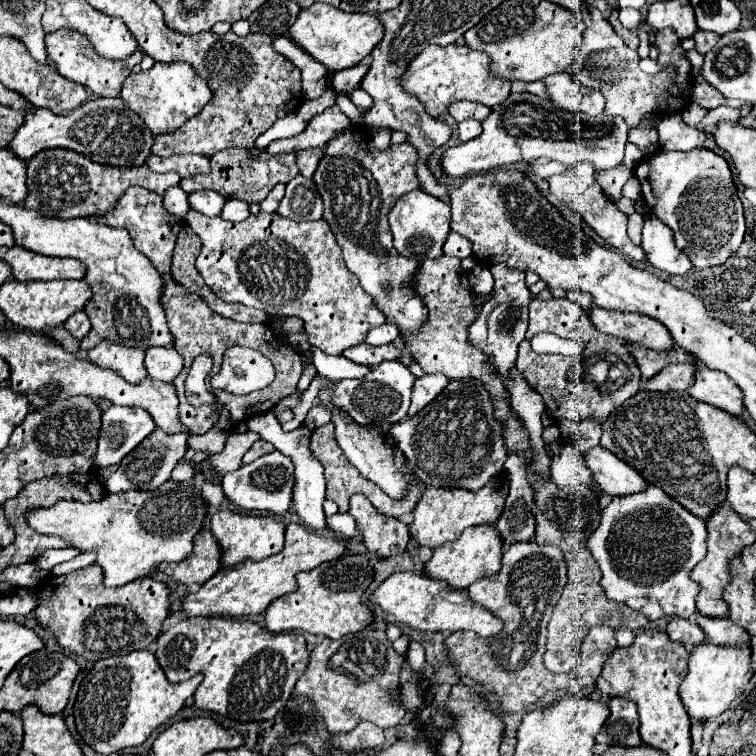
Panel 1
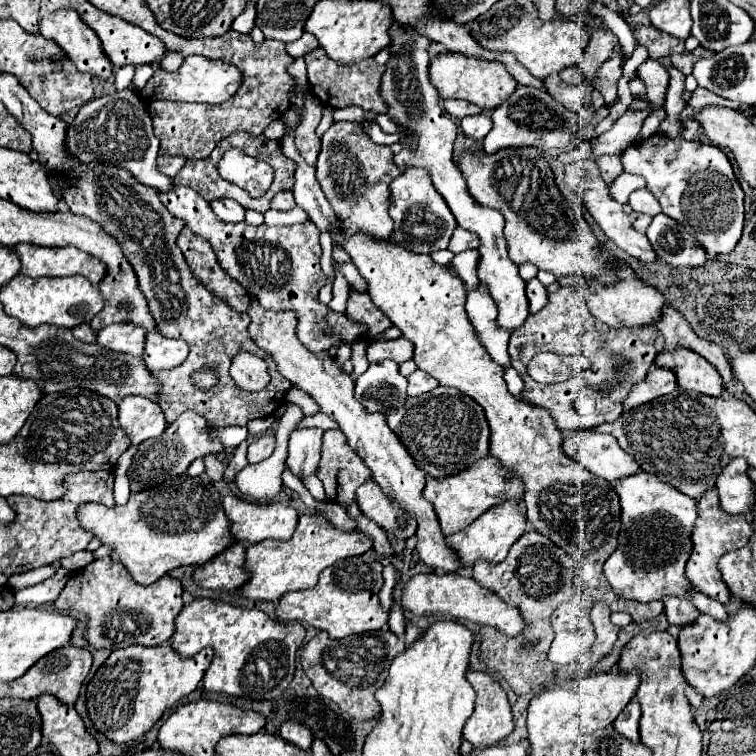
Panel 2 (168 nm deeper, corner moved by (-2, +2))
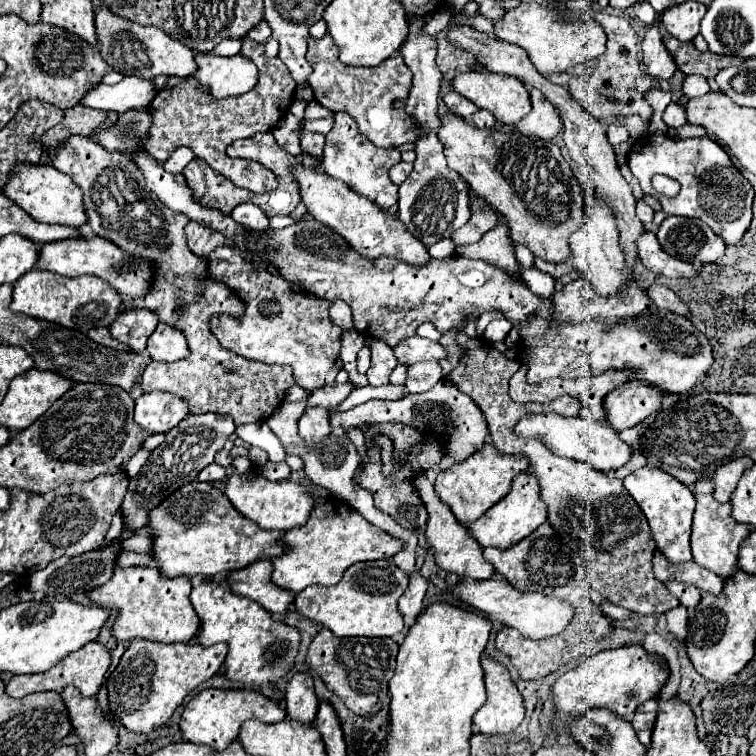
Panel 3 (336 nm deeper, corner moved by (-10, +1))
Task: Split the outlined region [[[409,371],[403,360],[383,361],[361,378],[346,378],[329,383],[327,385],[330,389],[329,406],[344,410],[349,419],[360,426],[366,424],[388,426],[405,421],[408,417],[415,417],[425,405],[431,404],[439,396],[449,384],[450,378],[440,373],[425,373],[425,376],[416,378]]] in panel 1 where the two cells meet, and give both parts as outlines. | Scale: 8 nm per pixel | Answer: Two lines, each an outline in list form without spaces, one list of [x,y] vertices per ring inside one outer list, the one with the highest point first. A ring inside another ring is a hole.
[[[403,360],[383,361],[361,378],[346,378],[329,383],[327,385],[330,389],[329,406],[344,410],[349,419],[360,426],[366,424],[388,426],[405,421],[411,405],[413,385],[417,380],[409,371]]]
[[[425,373],[425,376],[417,378],[415,385],[413,385],[408,417],[417,416],[417,413],[425,408],[425,405],[431,404],[447,387],[449,381],[450,378],[440,373]]]

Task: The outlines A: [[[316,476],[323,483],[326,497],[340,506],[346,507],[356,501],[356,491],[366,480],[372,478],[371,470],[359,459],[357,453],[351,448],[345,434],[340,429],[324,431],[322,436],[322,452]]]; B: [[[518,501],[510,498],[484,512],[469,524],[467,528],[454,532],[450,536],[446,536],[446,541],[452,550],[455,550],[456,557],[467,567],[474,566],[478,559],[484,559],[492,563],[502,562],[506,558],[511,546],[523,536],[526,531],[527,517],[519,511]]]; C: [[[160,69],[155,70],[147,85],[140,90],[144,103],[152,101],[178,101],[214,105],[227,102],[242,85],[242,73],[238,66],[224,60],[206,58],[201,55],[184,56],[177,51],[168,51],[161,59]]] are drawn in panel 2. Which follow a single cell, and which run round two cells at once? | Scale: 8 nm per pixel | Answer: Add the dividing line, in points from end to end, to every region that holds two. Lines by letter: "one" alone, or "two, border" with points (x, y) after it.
A: one
B: one
C: two, border (186, 57), (175, 71), (170, 72), (160, 69)

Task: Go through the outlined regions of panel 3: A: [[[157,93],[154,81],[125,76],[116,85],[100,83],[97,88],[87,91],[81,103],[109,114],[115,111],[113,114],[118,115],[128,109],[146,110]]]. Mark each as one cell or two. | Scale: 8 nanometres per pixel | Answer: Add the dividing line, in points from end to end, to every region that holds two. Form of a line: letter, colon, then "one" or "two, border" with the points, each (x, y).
A: one

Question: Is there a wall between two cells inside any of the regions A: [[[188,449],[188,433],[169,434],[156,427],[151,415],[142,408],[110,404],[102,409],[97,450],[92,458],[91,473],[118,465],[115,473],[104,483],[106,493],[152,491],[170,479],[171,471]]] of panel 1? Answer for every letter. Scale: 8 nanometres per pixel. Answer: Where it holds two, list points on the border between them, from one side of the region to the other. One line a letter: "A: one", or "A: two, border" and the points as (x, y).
A: two, border (155, 426), (151, 433), (117, 464)

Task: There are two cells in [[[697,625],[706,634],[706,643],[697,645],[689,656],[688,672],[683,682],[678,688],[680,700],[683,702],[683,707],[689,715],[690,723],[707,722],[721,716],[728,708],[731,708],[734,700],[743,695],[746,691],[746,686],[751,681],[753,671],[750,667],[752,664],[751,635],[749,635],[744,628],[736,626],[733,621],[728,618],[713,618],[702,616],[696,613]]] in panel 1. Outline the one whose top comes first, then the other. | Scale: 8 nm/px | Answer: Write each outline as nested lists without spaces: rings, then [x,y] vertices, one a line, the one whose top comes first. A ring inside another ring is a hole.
[[[696,613],[697,625],[706,634],[706,643],[716,644],[717,646],[749,645],[751,635],[744,628],[736,626],[728,618],[713,618],[702,616]]]
[[[700,644],[693,649],[689,656],[688,672],[683,682],[678,688],[680,700],[683,702],[683,707],[689,715],[690,723],[707,722],[721,716],[728,708],[731,708],[734,700],[743,695],[746,691],[746,686],[751,681],[753,671],[750,667],[752,664],[750,645],[733,646],[717,646],[716,644]]]

